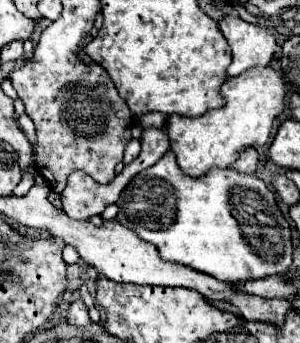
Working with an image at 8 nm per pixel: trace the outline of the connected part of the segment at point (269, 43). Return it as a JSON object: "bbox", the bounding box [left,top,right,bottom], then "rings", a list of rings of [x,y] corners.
{"bbox":[219,16,275,76],"rings":[[[227,16],[219,22],[223,36],[231,46],[231,64],[227,76],[239,76],[249,68],[269,66],[275,54],[275,38],[265,28],[243,22],[239,16]]]}

